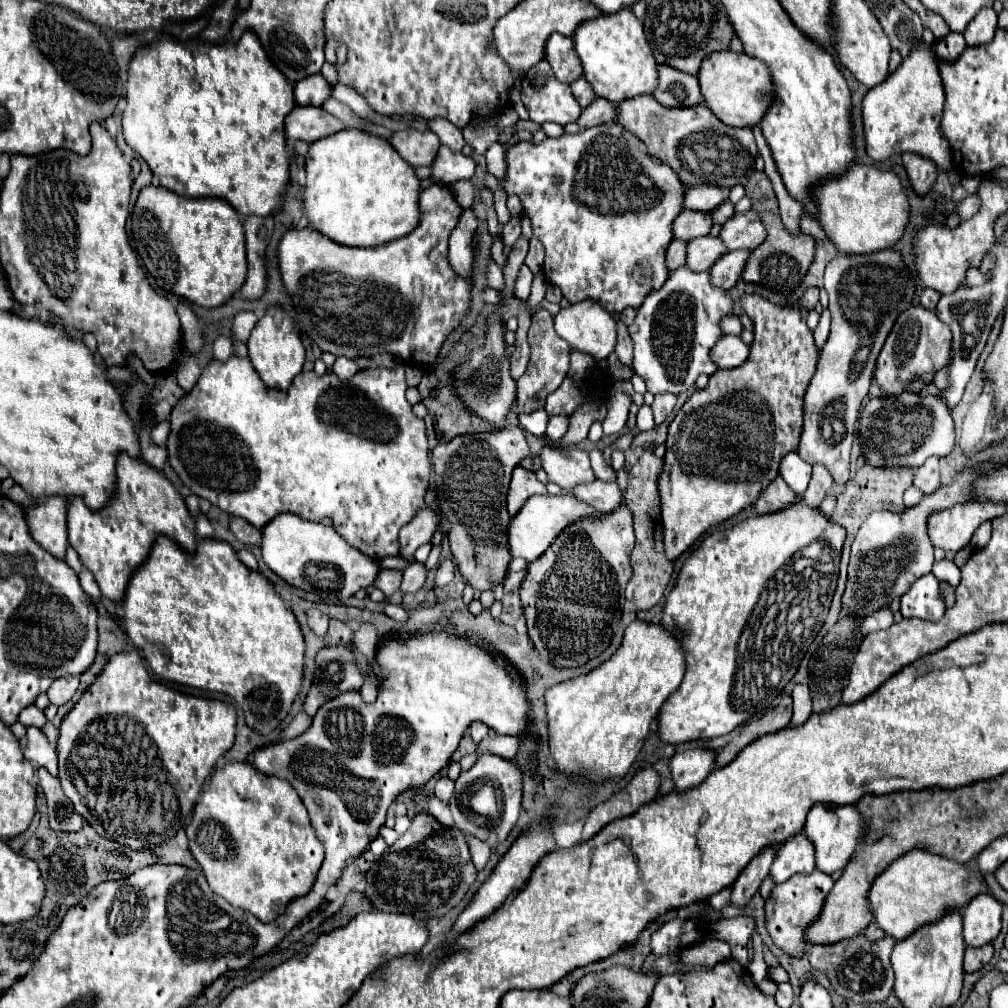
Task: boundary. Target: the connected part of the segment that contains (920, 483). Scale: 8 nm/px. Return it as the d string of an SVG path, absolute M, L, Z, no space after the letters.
M932 457L914 471L914 487L922 493L932 493L940 487L940 459Z

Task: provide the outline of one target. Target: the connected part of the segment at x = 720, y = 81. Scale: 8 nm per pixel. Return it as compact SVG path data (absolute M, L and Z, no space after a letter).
M722 51L708 59L704 59L700 67L700 89L704 95L704 101L714 111L714 115L732 125L732 127L754 127L762 121L762 117L768 111L768 105L774 103L774 85L768 67L746 53L734 53L734 51Z

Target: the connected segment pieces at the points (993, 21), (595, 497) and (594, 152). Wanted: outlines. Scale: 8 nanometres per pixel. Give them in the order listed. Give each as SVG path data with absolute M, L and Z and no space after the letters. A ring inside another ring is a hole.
M984 7L976 13L976 17L968 23L963 33L967 45L988 43L994 37L998 27L998 15L992 7Z
M594 479L592 483L582 483L572 491L578 499L584 499L592 507L598 507L602 513L612 513L622 503L622 491L616 481L600 481Z
M604 123L604 125L598 125L598 127L590 127L590 129L584 129L576 135L568 135L564 133L562 137L558 139L544 139L542 143L526 143L526 141L518 141L514 145L508 147L508 177L500 181L506 189L508 195L518 195L520 201L522 201L522 207L528 211L528 217L532 221L532 231L534 235L542 241L544 249L546 249L546 261L544 261L544 275L546 279L556 285L562 295L570 301L570 303L580 303L584 299L594 299L598 303L602 303L610 313L618 315L622 313L626 307L634 307L638 309L642 303L644 303L644 297L654 291L654 289L660 289L670 271L666 267L666 249L668 249L668 243L674 239L674 233L672 233L672 223L674 219L678 217L678 213L682 211L682 203L684 203L684 193L686 193L686 185L680 181L680 175L666 163L662 163L658 157L650 155L646 145L636 137L632 135L626 127L618 125L618 123ZM554 177L560 177L562 183L560 185L554 185Z

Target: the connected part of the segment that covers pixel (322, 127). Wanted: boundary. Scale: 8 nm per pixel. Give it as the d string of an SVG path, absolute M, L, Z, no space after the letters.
M296 105L286 117L286 135L288 139L300 139L314 143L318 139L330 137L344 129L344 123L334 115L326 113L322 107L300 107Z

